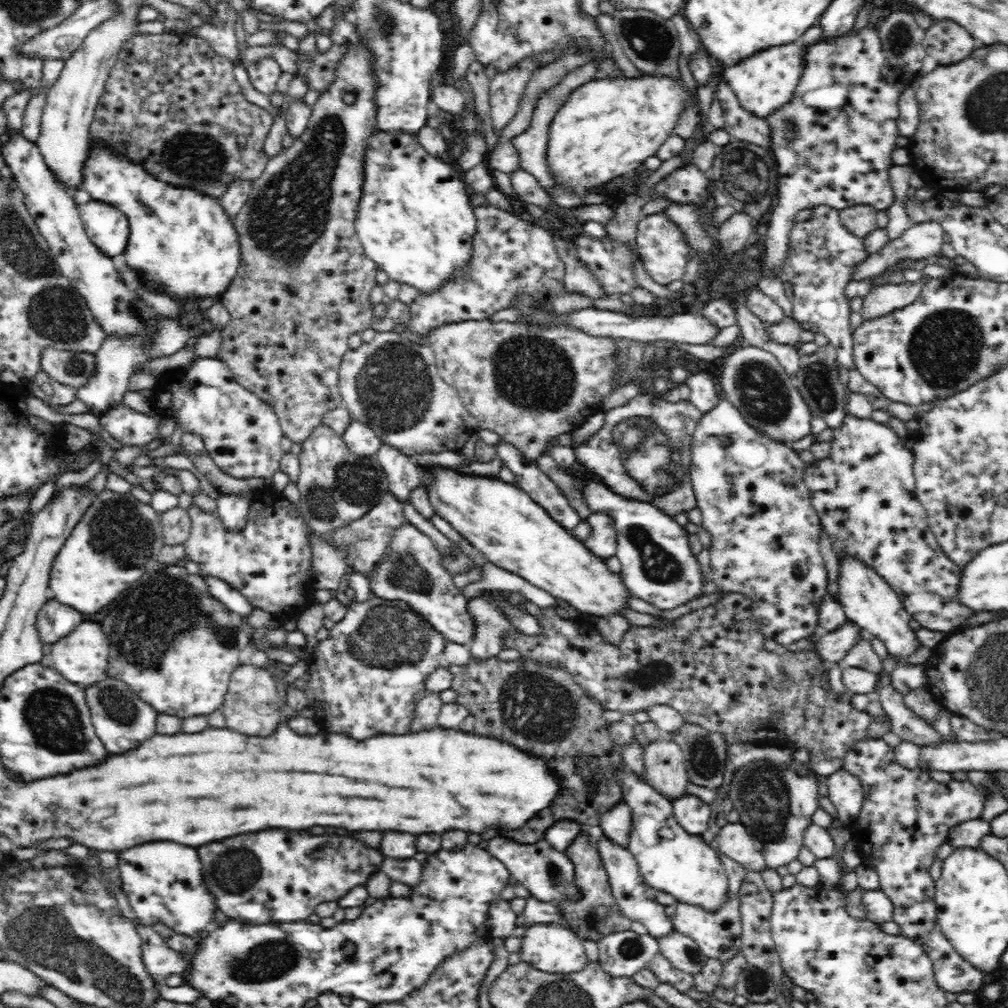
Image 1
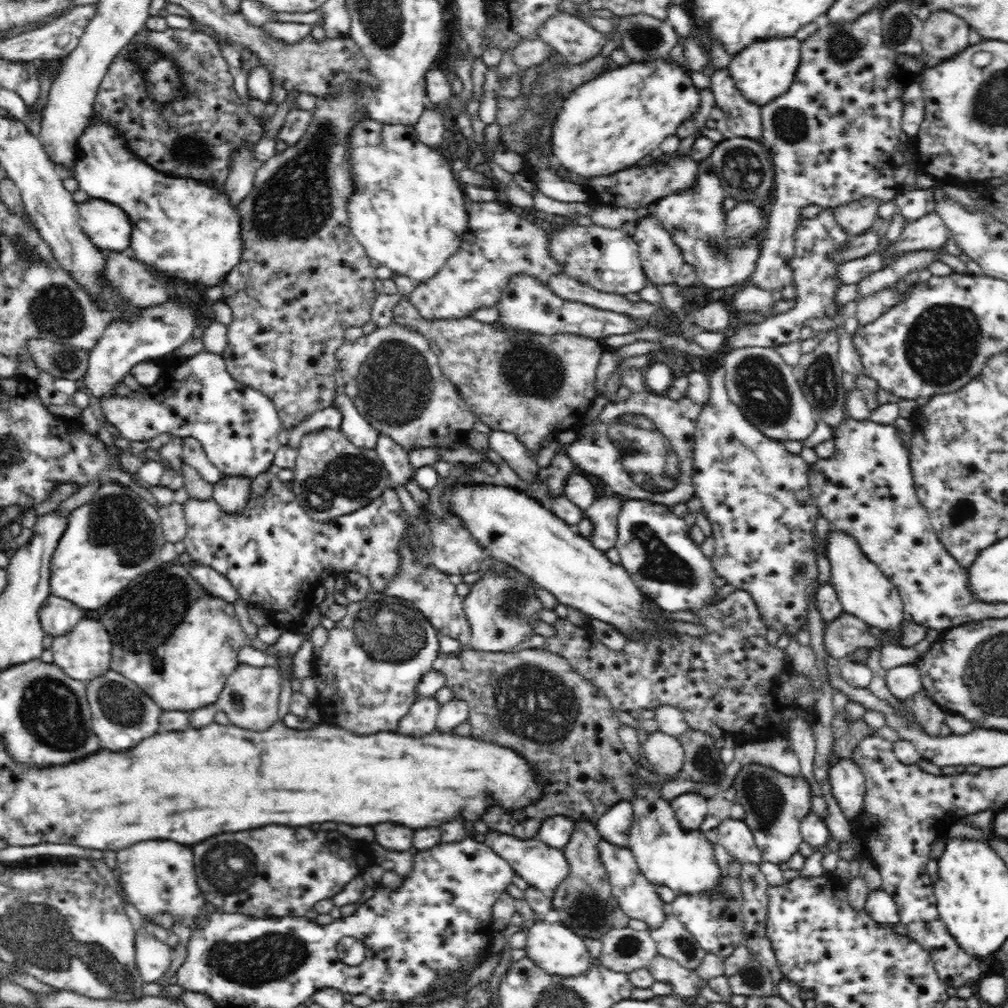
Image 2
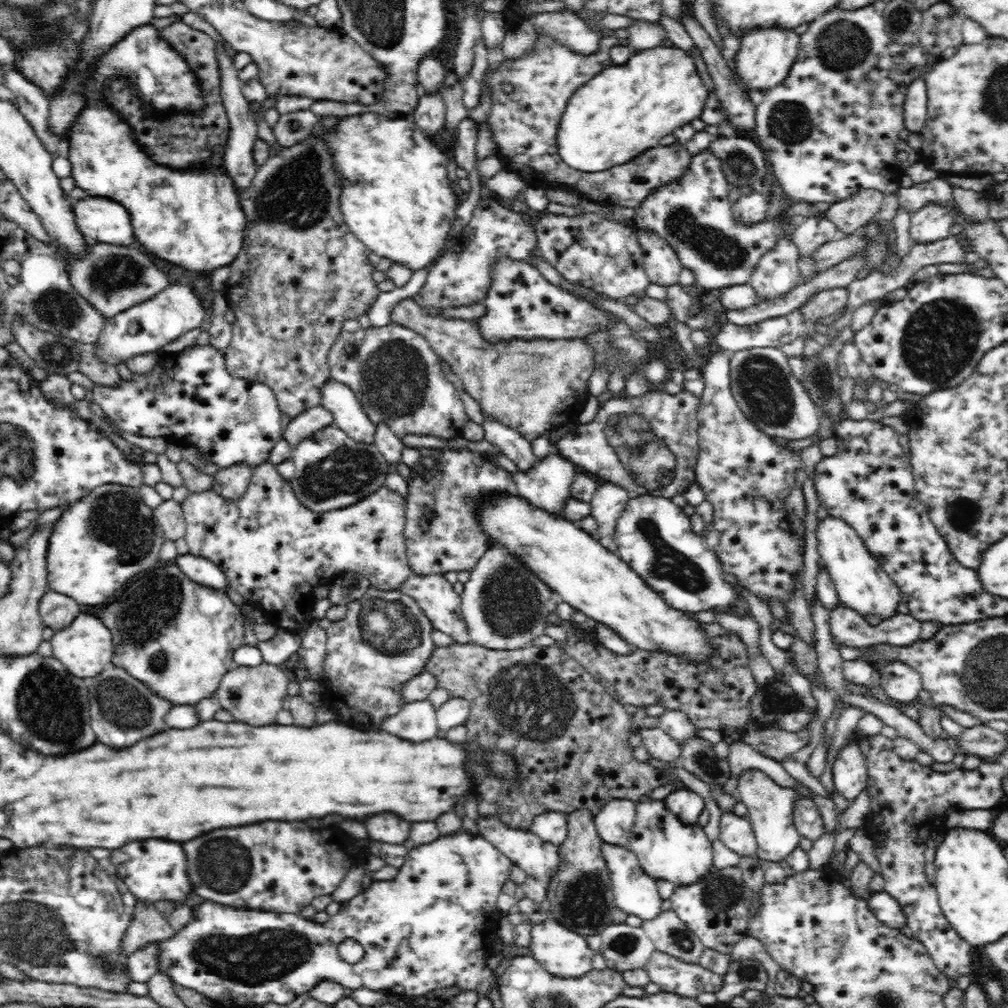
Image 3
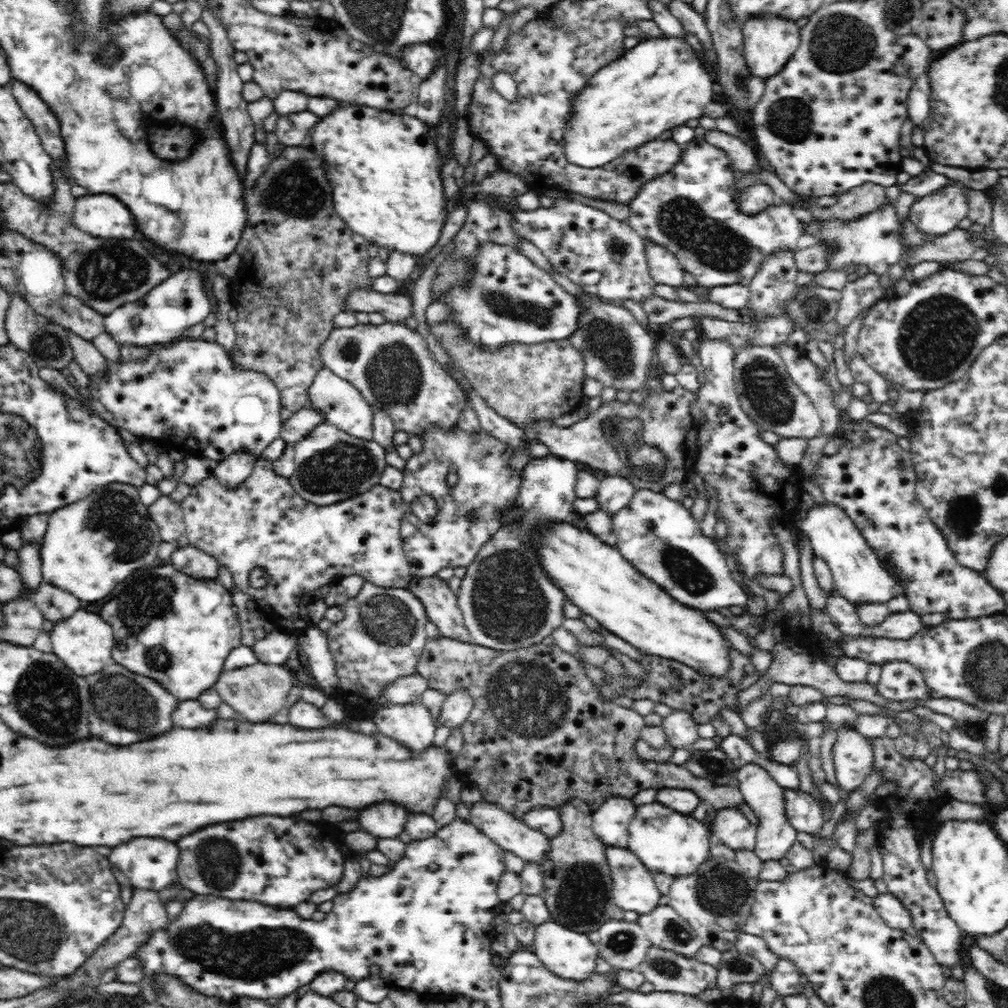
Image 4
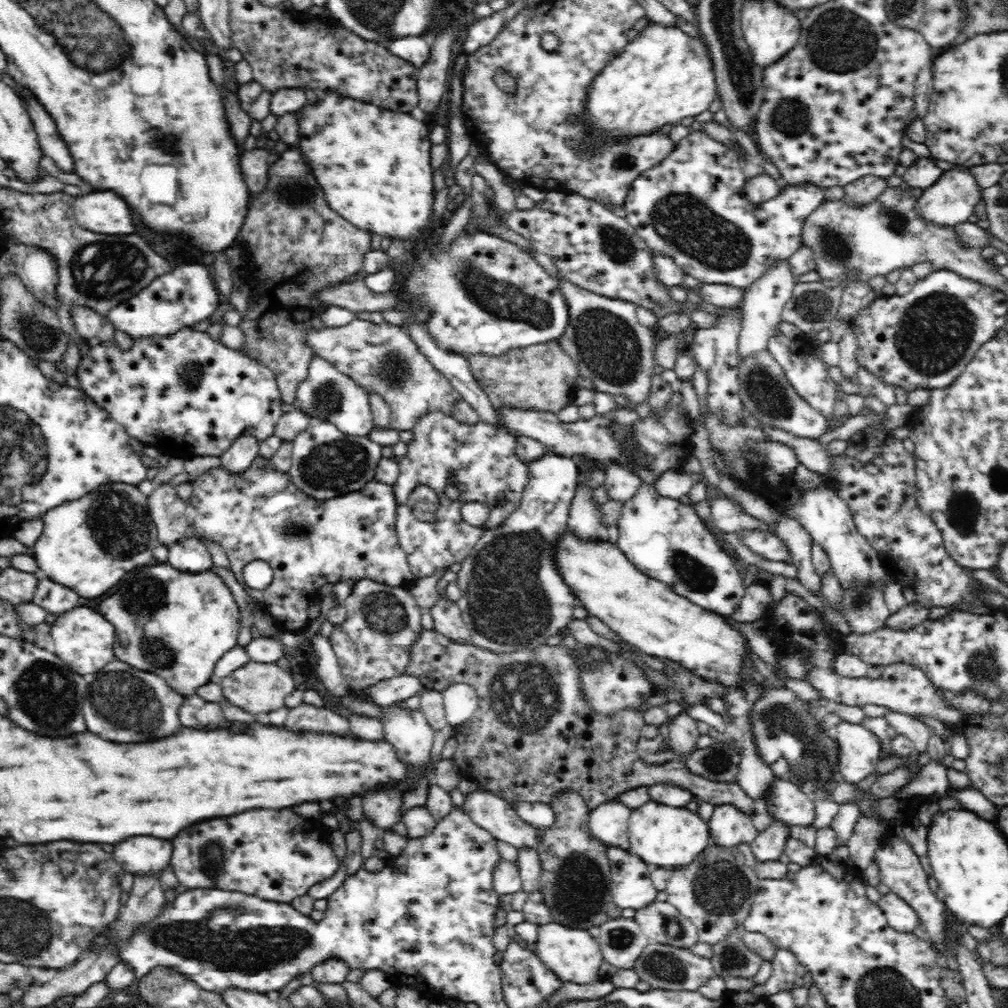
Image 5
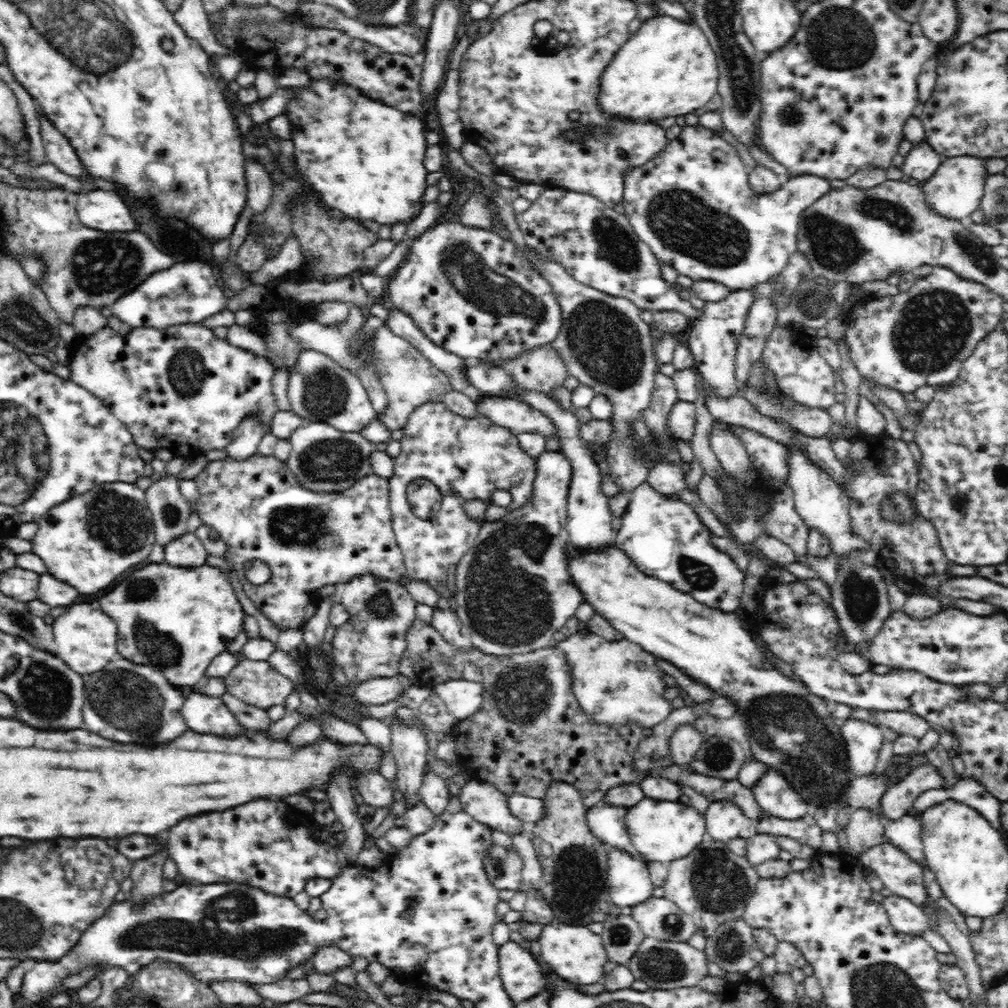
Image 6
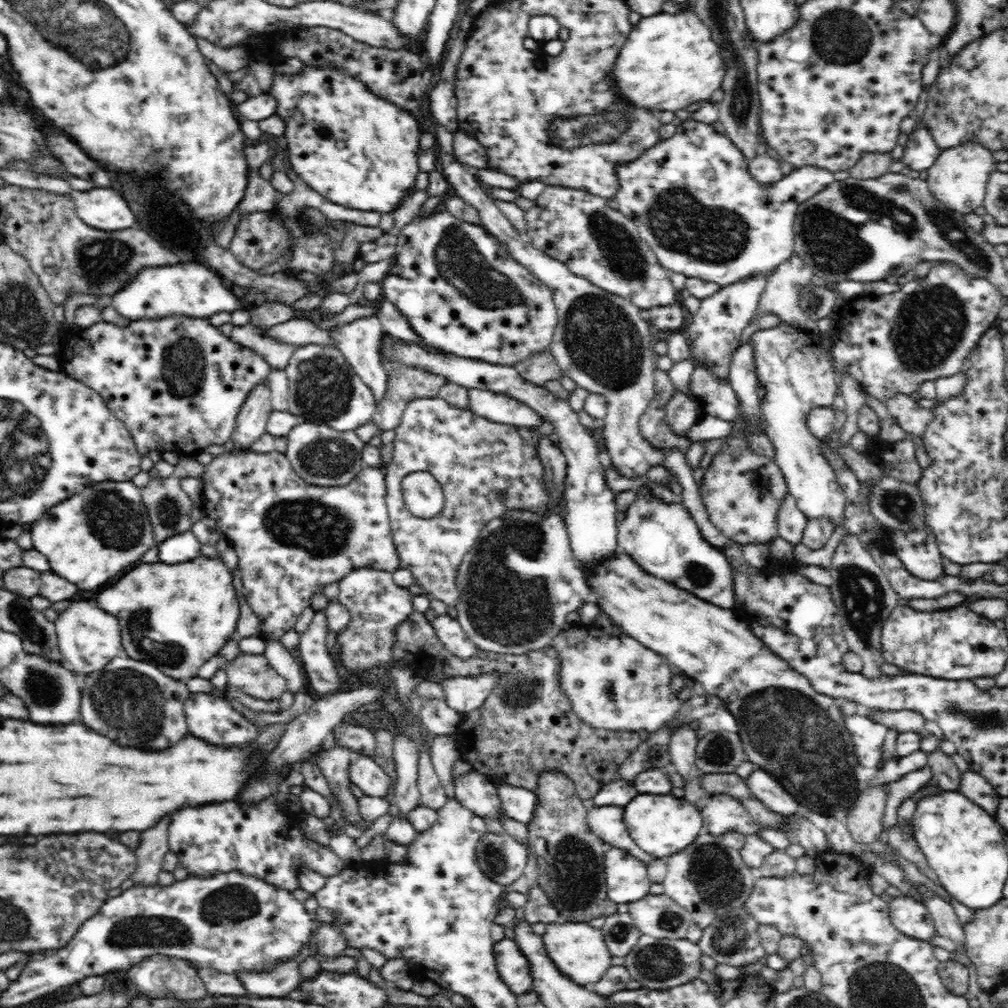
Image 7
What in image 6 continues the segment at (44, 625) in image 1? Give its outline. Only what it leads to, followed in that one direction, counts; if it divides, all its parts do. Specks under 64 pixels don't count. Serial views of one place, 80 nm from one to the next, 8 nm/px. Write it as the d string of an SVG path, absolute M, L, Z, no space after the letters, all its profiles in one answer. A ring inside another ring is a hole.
M46 572L40 575L37 588L37 600L48 605L50 609L57 607L70 608L74 602L78 602L78 590L72 588L66 582L54 578Z

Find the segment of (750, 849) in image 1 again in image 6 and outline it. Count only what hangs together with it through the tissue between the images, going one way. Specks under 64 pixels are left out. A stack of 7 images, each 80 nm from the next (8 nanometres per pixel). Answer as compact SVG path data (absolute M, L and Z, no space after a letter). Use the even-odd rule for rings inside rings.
M712 801L703 815L707 833L717 841L727 843L735 838L751 839L758 834L756 820L748 818L735 803Z

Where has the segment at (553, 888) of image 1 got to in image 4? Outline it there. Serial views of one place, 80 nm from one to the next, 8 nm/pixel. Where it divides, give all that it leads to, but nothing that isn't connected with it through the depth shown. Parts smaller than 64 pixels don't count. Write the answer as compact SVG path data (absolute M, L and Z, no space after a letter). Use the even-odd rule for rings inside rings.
M484 800L478 802L470 811L471 821L480 832L487 834L500 848L512 851L525 863L536 863L543 870L545 856L549 854L550 842L540 831L532 829L525 822L520 821L511 812L507 812L496 803L488 803Z

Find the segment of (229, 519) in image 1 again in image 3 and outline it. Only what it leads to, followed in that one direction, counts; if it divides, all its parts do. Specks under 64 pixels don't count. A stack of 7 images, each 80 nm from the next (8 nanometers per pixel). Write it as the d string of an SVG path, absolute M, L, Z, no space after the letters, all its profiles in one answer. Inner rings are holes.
M236 464L230 466L226 470L220 470L213 477L214 491L217 492L223 499L228 499L229 502L240 502L248 492L248 485L251 482L253 470L244 464Z

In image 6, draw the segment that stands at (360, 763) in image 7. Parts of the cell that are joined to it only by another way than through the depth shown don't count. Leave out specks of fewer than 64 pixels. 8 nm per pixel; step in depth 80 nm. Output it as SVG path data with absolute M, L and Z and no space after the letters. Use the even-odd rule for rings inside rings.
M381 773L360 775L354 787L363 797L363 802L375 808L390 810L395 798L398 797L394 786Z

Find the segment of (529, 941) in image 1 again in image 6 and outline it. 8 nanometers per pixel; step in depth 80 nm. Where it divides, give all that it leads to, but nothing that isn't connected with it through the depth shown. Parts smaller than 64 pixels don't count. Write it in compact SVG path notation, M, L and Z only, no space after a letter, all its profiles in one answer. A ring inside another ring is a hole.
M558 922L543 925L538 943L539 959L548 971L562 977L568 983L595 984L604 974L606 952L602 946L602 938L588 930L586 926L568 926Z

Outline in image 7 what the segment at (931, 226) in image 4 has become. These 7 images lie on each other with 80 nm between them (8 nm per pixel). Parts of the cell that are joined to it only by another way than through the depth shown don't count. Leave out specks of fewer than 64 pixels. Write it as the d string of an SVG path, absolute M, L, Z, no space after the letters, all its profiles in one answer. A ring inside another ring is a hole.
M974 141L942 150L936 162L926 172L928 189L948 209L962 215L972 213L975 208L984 205L988 178L995 170L992 154L992 150Z

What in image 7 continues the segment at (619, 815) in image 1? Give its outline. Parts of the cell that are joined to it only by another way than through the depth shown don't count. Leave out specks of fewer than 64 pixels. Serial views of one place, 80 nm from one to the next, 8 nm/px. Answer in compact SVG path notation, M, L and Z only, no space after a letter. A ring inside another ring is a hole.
M589 805L589 811L587 814L587 823L588 826L590 827L590 830L601 840L601 842L604 842L607 846L614 847L617 849L622 849L625 850L627 853L630 853L632 856L635 856L638 860L641 860L644 862L646 865L648 865L648 862L651 862L653 859L660 859L660 858L655 858L655 856L652 856L646 851L640 849L638 845L634 842L634 839L629 835L627 826L625 825L624 822L624 809L621 806L593 806Z

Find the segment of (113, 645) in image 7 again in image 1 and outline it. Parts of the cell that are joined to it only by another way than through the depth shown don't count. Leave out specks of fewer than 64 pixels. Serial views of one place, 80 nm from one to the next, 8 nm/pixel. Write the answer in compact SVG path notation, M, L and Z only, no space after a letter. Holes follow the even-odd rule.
M82 622L68 636L57 640L51 649L53 668L68 681L85 687L106 679L110 644L98 624Z

